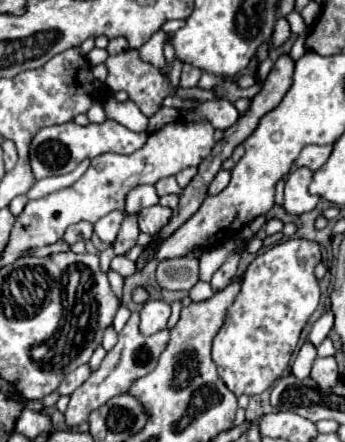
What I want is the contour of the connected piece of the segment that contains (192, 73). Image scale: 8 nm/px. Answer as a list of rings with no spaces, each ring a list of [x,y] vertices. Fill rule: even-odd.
[[[183,65],[183,73],[181,73],[181,83],[179,85],[181,87],[193,87],[193,85],[197,85],[199,77],[201,77],[201,71],[197,67]]]

